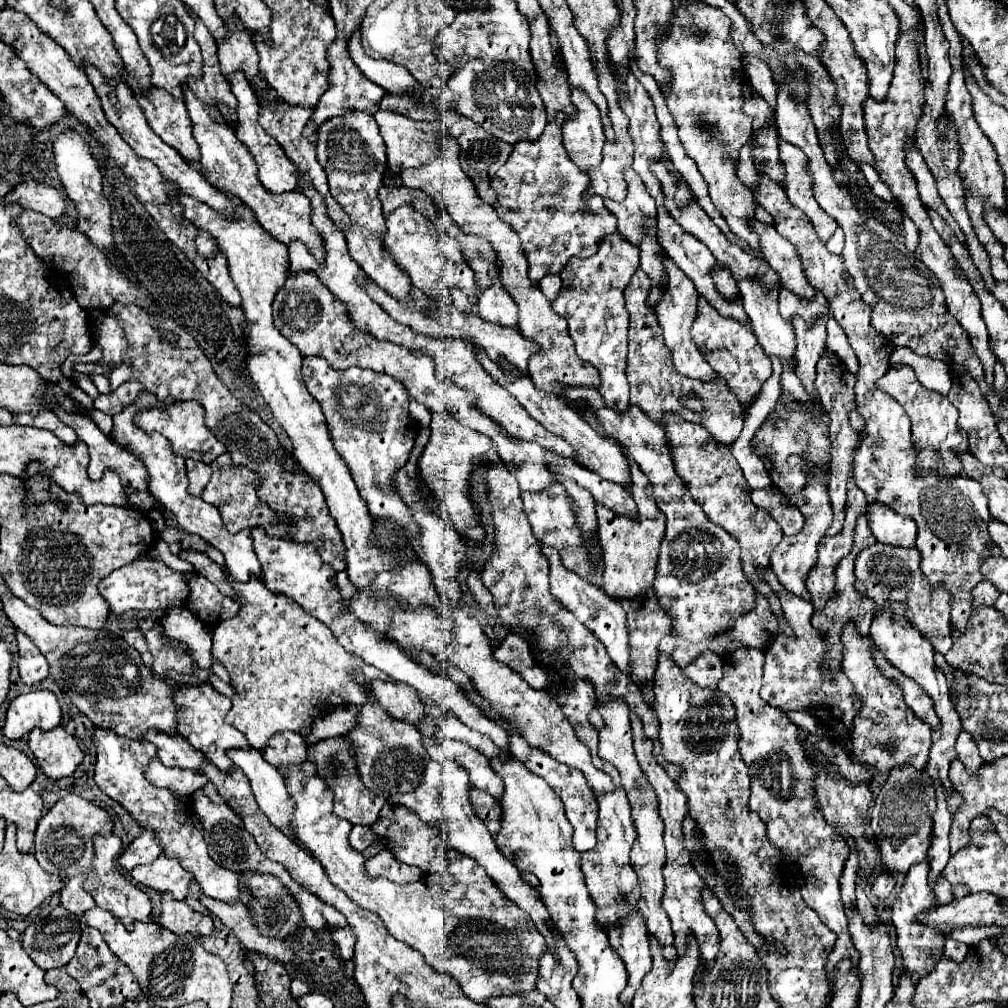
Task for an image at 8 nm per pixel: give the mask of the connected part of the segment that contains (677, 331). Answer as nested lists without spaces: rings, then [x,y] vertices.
[[[668,259],[664,263],[666,271],[668,271],[668,291],[664,293],[664,297],[660,299],[660,303],[656,305],[656,315],[658,315],[658,323],[664,331],[664,343],[666,347],[672,351],[672,363],[674,363],[674,369],[680,373],[680,375],[686,375],[686,377],[692,377],[692,379],[700,379],[700,381],[714,381],[716,373],[712,371],[712,367],[708,365],[708,361],[704,359],[704,355],[698,351],[696,343],[692,343],[692,335],[690,335],[690,329],[692,329],[692,323],[694,323],[694,317],[696,315],[696,303],[698,303],[698,291],[694,287],[694,283],[684,275],[684,271],[680,271],[672,259]]]

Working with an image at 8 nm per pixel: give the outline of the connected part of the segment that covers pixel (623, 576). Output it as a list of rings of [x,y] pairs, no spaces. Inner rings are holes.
[[[630,461],[632,467],[632,497],[638,503],[638,517],[630,519],[624,515],[616,515],[604,505],[596,505],[598,515],[598,537],[604,551],[604,591],[612,599],[632,601],[636,595],[652,589],[656,579],[656,563],[660,553],[660,543],[664,539],[666,519],[662,511],[656,511],[656,503],[652,499],[652,487],[648,479],[640,473],[640,469]]]

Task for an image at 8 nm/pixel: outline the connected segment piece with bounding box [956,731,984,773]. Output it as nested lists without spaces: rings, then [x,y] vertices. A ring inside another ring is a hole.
[[[962,731],[962,733],[958,735],[956,751],[958,751],[958,759],[966,765],[966,769],[968,769],[970,773],[976,773],[976,771],[982,767],[984,759],[980,757],[978,747],[976,747],[976,743],[972,741],[970,733],[964,733],[964,731]]]

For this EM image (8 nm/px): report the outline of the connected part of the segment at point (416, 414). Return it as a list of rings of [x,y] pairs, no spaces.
[[[410,397],[409,411],[411,417],[417,421],[422,428],[428,428],[431,422],[431,413],[428,409]]]

